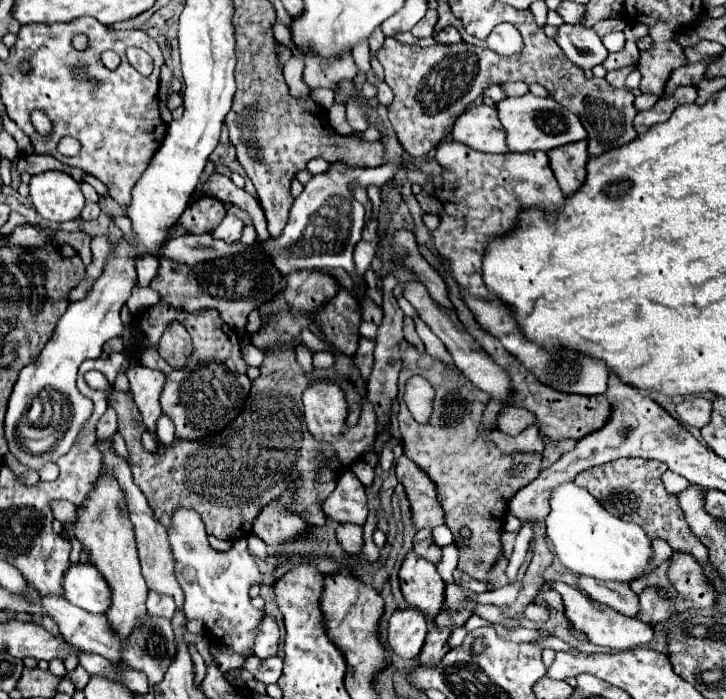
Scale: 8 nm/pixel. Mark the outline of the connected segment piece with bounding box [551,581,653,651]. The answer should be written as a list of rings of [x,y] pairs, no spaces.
[[[551,581],[553,589],[561,593],[563,597],[563,603],[565,603],[565,617],[575,625],[577,631],[585,633],[587,639],[593,643],[593,645],[599,645],[599,647],[607,647],[607,649],[615,649],[615,651],[625,651],[625,649],[633,649],[633,647],[639,647],[639,645],[645,645],[653,639],[653,629],[651,625],[643,623],[641,619],[629,619],[629,617],[623,617],[621,613],[609,609],[607,605],[601,605],[593,599],[589,599],[587,595],[583,595],[579,589],[575,587],[569,587],[561,581]]]

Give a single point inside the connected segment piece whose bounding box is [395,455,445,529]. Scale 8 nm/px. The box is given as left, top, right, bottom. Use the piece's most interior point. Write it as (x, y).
(422, 493)

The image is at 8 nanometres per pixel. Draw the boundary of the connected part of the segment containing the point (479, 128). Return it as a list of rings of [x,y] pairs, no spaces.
[[[475,105],[455,121],[451,137],[483,153],[507,153],[505,131],[497,121],[495,105]]]

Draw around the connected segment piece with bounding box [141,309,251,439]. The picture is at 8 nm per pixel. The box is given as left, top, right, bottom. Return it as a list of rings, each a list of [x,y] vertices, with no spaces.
[[[217,309],[187,311],[187,331],[193,337],[193,355],[185,369],[169,367],[155,349],[141,355],[141,365],[157,369],[165,375],[165,385],[159,397],[163,413],[175,423],[175,435],[181,439],[201,439],[221,431],[241,409],[249,395],[251,381],[247,379],[247,363],[241,359],[241,345],[235,333],[235,345],[227,333],[233,333],[221,319]]]

